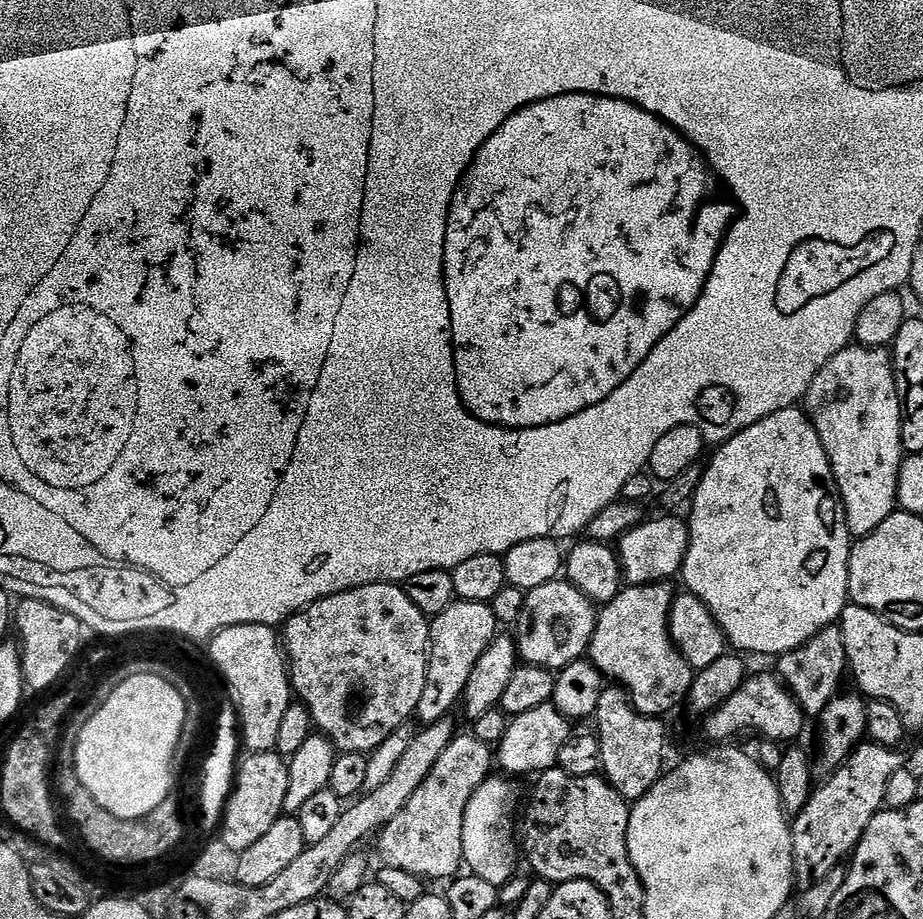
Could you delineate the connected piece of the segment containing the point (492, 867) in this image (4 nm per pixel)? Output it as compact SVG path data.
M489 775L482 786L476 788L466 808L463 826L464 864L471 875L486 878L486 882L495 888L503 889L516 872L518 812L516 816L516 788L512 785L515 783L503 775L496 775Z

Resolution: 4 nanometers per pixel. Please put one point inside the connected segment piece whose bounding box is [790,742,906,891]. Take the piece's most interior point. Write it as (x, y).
(828, 830)

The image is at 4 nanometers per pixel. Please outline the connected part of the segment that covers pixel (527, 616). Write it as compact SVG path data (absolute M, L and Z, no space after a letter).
M559 578L528 590L523 598L524 609L520 612L514 639L524 664L559 670L581 659L591 649L598 608L582 590L569 584L567 579Z

